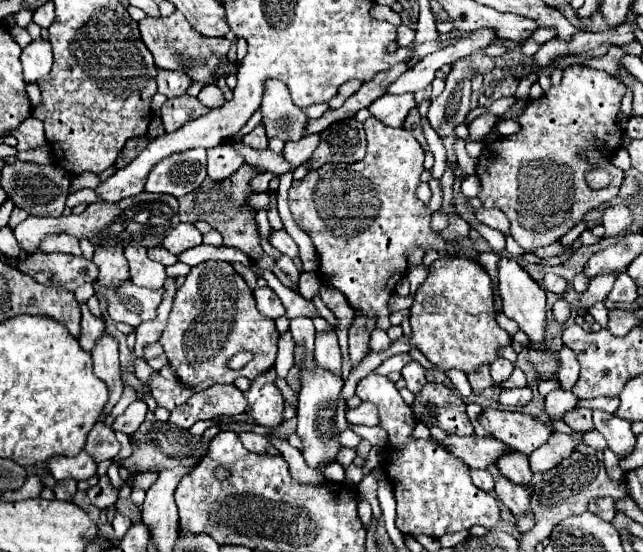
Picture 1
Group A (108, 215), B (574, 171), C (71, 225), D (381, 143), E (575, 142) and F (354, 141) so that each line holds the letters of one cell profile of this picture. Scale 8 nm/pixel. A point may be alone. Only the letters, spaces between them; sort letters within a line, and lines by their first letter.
A C
B E
D
F

